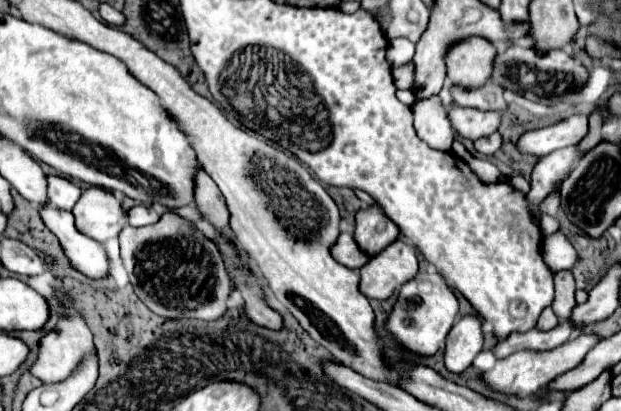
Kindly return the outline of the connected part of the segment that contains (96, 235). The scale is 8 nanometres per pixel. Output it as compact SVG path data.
M97 186L87 188L71 212L77 230L97 242L117 238L121 232L119 222L125 218L121 202L109 190Z

